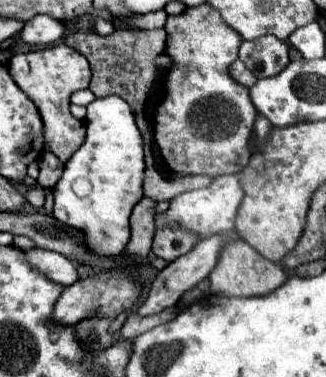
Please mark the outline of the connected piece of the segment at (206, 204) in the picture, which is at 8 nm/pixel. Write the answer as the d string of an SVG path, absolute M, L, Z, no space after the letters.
M228 174L228 176L218 176L214 182L202 190L190 190L174 196L170 200L170 208L162 214L156 214L156 230L164 226L180 226L196 236L214 236L220 232L230 232L234 230L236 214L240 208L240 202L244 198L244 190L238 182L238 174Z

